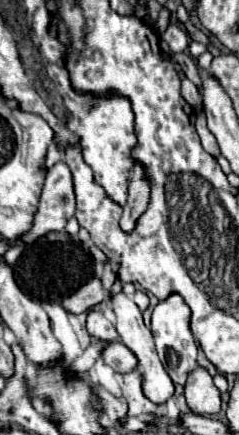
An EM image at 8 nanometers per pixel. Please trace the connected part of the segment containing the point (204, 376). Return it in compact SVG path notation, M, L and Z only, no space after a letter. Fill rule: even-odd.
M197 367L189 373L187 383L185 383L185 397L193 413L219 413L221 409L221 397L219 389L213 383L213 377L205 367Z

